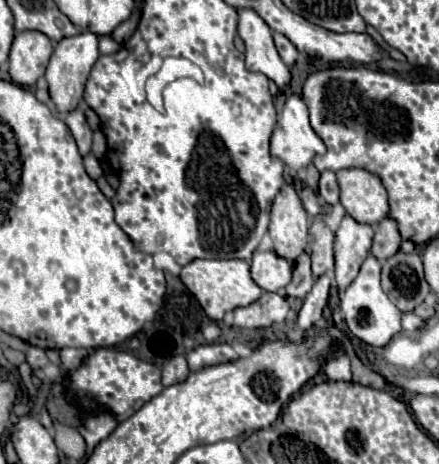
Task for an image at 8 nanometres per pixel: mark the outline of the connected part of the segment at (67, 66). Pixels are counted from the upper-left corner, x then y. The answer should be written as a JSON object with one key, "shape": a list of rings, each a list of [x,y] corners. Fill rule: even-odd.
{"shape":[[[79,33],[75,37],[67,37],[55,45],[55,51],[47,65],[45,79],[49,83],[49,97],[55,103],[55,109],[59,113],[69,113],[79,107],[79,103],[83,101],[85,81],[89,77],[93,63],[97,61],[97,57],[99,57],[97,35],[93,35],[93,33]]]}

